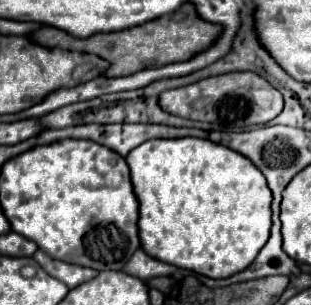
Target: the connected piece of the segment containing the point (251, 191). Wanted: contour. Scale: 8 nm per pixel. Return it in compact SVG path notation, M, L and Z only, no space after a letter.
M181 137L181 139L153 139L135 147L127 155L131 181L139 199L139 239L141 249L163 263L191 269L199 275L225 279L241 269L247 269L261 247L269 239L271 229L271 189L261 171L241 153L219 143Z

